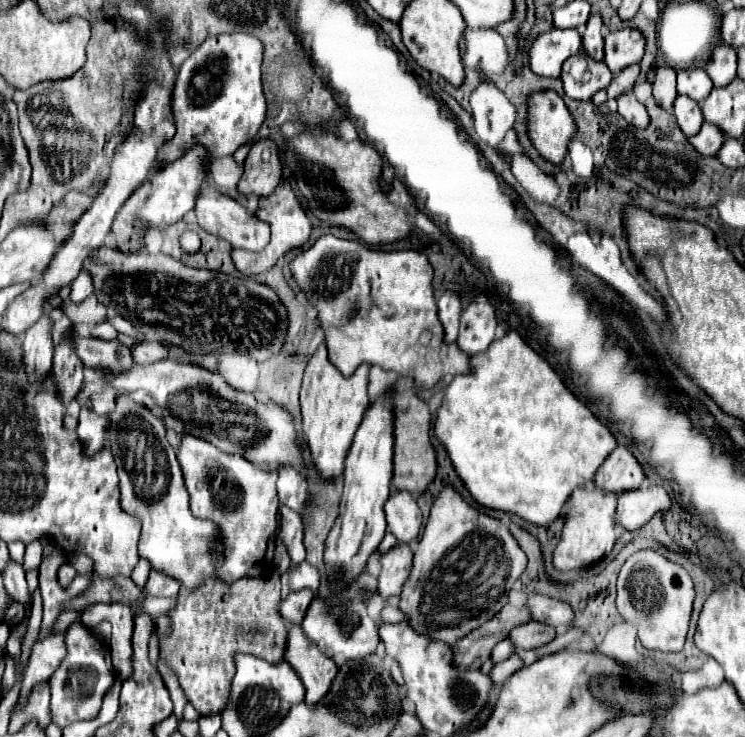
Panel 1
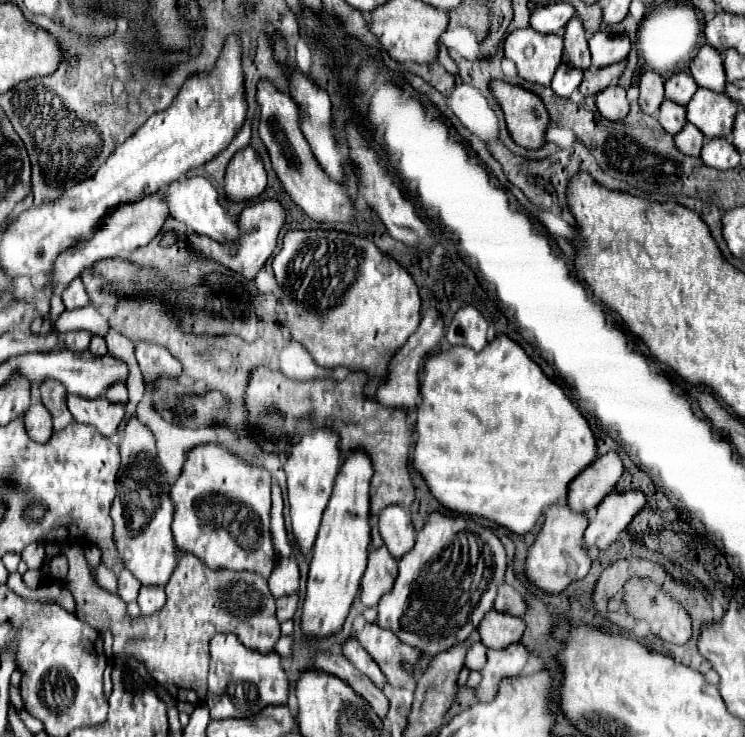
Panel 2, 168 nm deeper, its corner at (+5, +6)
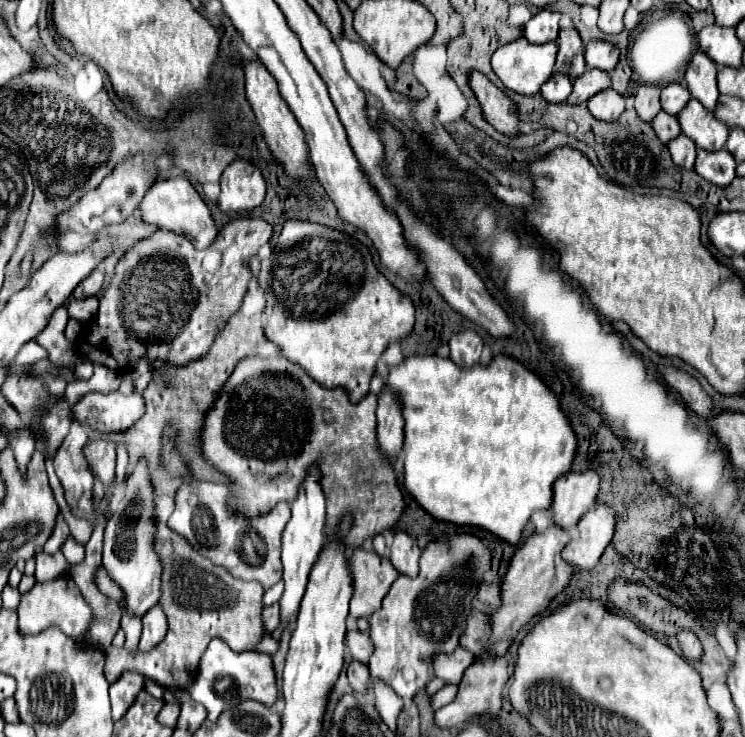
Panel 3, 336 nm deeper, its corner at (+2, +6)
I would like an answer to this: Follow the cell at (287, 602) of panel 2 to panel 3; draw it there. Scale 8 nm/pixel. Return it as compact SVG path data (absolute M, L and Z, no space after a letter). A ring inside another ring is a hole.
M279 604L263 608L263 628L265 634L271 634L279 626Z

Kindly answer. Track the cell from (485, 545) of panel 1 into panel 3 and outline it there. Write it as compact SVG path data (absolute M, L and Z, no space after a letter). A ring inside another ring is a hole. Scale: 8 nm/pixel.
M459 534L451 544L427 544L421 554L419 576L399 576L383 598L381 608L369 616L369 638L373 642L369 690L375 680L383 680L397 696L411 700L431 678L435 678L431 656L437 652L453 652L459 646L465 618L473 612L471 600L475 598L489 564L491 550L473 534Z

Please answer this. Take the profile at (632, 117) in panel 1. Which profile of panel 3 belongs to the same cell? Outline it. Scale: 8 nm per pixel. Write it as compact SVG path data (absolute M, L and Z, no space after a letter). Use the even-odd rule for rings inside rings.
M607 88L607 90L599 92L599 94L595 94L593 98L589 98L587 108L597 120L613 122L623 114L625 98L621 94L617 94L613 88Z

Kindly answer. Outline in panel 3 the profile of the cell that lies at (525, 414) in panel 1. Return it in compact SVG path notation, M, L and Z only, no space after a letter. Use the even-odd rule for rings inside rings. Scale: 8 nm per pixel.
M503 354L495 356L489 366L479 364L473 368L459 368L449 358L439 358L439 356L409 356L401 364L389 366L387 378L383 376L383 388L393 388L393 392L397 392L397 396L401 396L401 412L405 416L405 428L403 428L403 432L405 432L403 434L405 482L403 482L403 486L405 486L407 494L435 520L451 522L457 526L483 528L483 530L499 536L501 540L509 542L509 544L517 544L531 512L551 506L553 482L571 468L571 462L573 462L573 456L577 450L577 438L569 426L569 420L565 418L565 414L559 408L557 396L533 372L529 372L523 364L519 364L513 358L503 356Z

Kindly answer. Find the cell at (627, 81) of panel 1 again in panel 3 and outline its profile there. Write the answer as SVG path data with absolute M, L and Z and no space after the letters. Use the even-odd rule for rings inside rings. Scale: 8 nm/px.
M589 68L573 82L573 94L577 98L577 104L583 104L591 96L595 96L597 92L601 92L609 86L611 86L611 80L609 80L607 72L599 72L595 68Z

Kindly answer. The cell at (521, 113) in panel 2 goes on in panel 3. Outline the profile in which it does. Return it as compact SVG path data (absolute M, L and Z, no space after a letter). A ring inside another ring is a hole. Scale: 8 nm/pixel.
M469 72L469 86L477 96L485 120L503 134L517 134L517 106L485 74Z

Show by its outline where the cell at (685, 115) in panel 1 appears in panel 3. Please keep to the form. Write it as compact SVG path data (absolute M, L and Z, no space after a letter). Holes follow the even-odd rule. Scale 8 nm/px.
M663 110L653 118L651 126L653 126L657 138L663 144L667 144L669 140L673 140L673 138L677 138L681 134L681 126L677 124L677 116L671 116L671 114L663 112Z

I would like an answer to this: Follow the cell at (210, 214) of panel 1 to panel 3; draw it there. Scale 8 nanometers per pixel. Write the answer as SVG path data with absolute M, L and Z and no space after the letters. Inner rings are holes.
M183 176L165 178L165 180L159 178L153 184L153 188L149 188L149 192L145 192L145 196L143 196L141 204L139 204L139 212L141 212L143 222L147 222L147 224L155 224L157 228L189 236L189 240L193 242L193 246L197 250L207 248L215 240L215 236L219 232L219 228L215 226L215 222L211 218L211 212L209 212L207 204L197 194L193 184Z

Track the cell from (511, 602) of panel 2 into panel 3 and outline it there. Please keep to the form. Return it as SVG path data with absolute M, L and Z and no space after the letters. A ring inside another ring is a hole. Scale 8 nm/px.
M481 584L477 592L477 600L473 600L473 608L479 612L493 612L501 606L501 588L499 584Z

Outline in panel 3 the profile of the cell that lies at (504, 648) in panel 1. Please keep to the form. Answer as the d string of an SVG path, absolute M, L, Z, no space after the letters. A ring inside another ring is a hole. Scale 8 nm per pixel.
M455 648L451 654L433 656L433 668L437 678L445 680L445 684L459 684L463 672L469 664L473 664L473 654L465 648Z

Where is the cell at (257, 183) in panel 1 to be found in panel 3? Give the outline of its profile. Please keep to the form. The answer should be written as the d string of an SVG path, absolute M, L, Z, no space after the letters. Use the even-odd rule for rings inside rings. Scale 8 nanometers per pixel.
M235 160L221 176L221 194L217 200L223 212L247 212L265 200L265 180L251 162Z

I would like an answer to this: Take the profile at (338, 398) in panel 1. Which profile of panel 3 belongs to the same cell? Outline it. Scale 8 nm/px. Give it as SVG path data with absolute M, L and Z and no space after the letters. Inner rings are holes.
M313 472L307 474L299 496L291 504L291 520L287 522L283 530L283 546L281 546L281 562L283 562L283 582L285 582L285 592L279 600L281 606L281 626L291 628L293 618L297 616L299 602L303 598L309 572L313 564L317 562L323 546L325 546L325 536L323 536L323 526L325 526L325 494L321 490L321 484Z

